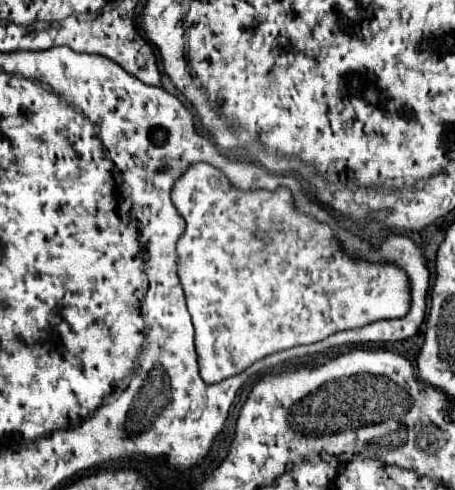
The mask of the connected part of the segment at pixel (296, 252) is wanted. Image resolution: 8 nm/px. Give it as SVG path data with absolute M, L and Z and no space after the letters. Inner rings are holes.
M194 164L188 168L188 172L176 180L174 188L172 188L172 202L178 210L178 214L186 220L186 232L180 238L176 250L178 250L178 266L180 266L180 282L184 286L186 292L186 302L188 302L188 312L192 316L194 328L196 328L196 352L198 352L198 362L200 362L200 376L204 378L204 382L212 384L212 382L220 382L226 380L230 376L236 376L240 372L244 372L248 366L252 366L254 362L294 348L294 346L302 346L302 344L316 344L336 332L342 330L352 330L352 328L362 328L366 324L372 324L376 320L390 320L390 318L400 318L408 312L410 306L410 294L408 294L408 278L406 274L390 264L368 264L368 262L352 262L344 250L340 248L340 244L334 240L332 230L326 224L318 224L308 216L302 216L294 210L292 204L292 194L290 190L280 187L280 190L274 192L266 192L266 190L254 190L254 192L240 192L236 188L230 186L230 182L226 180L226 176L216 170L214 166L208 164ZM210 178L218 178L218 182L212 184Z

